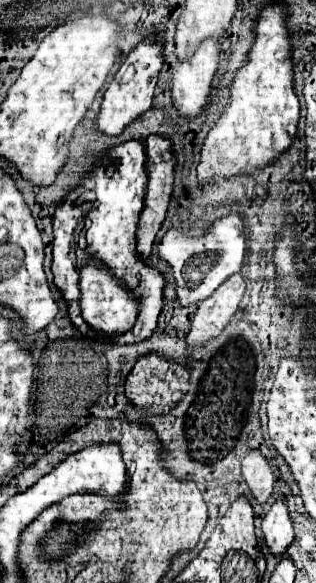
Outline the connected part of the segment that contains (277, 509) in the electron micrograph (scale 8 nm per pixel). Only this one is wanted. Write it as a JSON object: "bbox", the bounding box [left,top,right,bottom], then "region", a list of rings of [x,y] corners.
{"bbox":[262,497,294,555],"region":[[[278,497],[270,507],[270,511],[264,515],[262,533],[264,533],[266,545],[276,555],[284,553],[284,549],[290,545],[290,541],[294,539],[294,529],[286,507],[286,497]]]}

